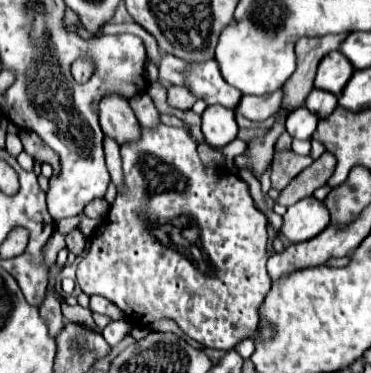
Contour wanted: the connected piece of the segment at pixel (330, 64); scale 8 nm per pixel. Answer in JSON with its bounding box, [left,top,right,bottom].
[315,52,353,94]

